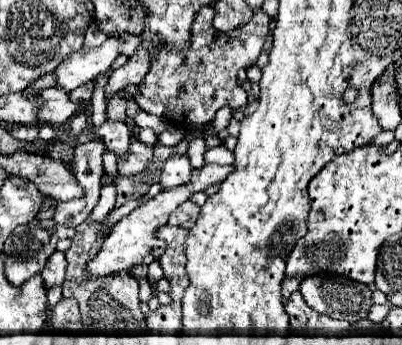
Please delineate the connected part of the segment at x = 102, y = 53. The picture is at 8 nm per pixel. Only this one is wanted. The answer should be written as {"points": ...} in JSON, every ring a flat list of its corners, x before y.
{"points":[[108,38,98,48,82,48,80,52,76,50,76,54,64,58,64,62,60,62,60,66,54,70,54,78,56,78,54,86,72,92,78,86,94,80,98,74,104,74,116,60,118,46,120,40]]}

